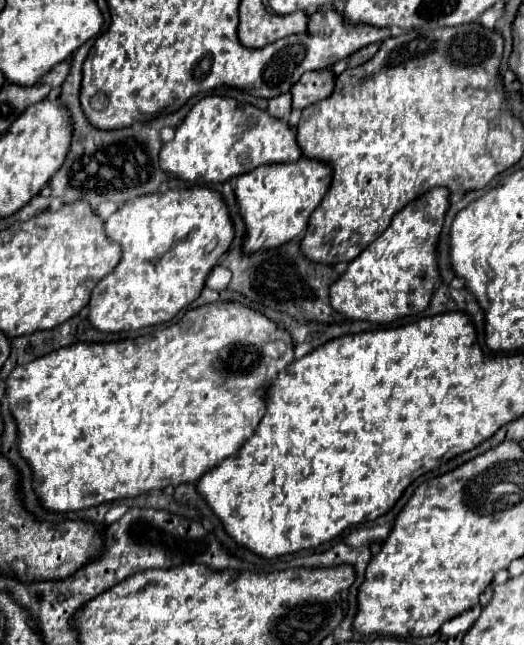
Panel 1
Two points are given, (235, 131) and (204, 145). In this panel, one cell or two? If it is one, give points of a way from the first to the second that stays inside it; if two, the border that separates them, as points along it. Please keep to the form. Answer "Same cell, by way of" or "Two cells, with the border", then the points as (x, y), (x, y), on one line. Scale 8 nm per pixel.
Same cell, by way of (220, 137)

